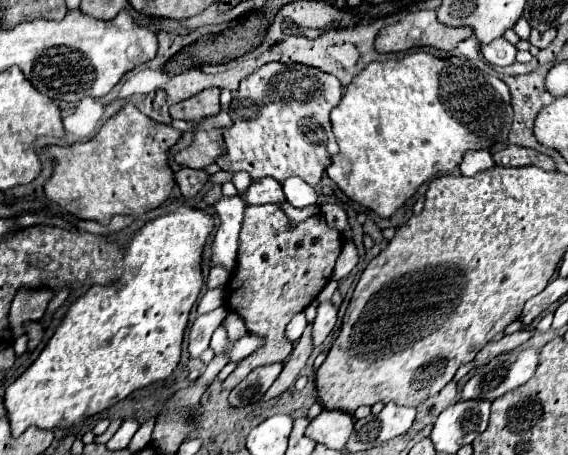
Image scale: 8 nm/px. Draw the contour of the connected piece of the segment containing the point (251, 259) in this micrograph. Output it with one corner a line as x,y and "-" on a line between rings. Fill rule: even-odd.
275,204
249,206
245,210
237,268
225,286
225,300
229,310
243,318
247,332
261,336
264,344
239,362
237,370
223,382
225,390
235,388
253,368
283,362
291,354
293,344
285,338
285,326
325,288
341,248
343,236
339,230
327,226
323,214
315,214
293,226

